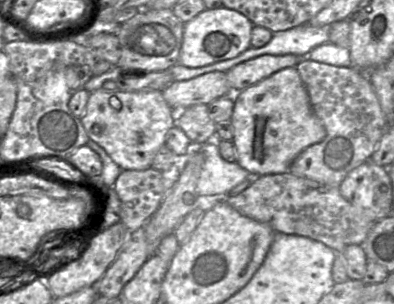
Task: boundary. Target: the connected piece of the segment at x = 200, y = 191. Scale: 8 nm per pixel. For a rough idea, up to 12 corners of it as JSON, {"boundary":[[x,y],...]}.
{"boundary":[[217,139],[199,147],[199,196],[236,195],[255,176],[227,162]]}

